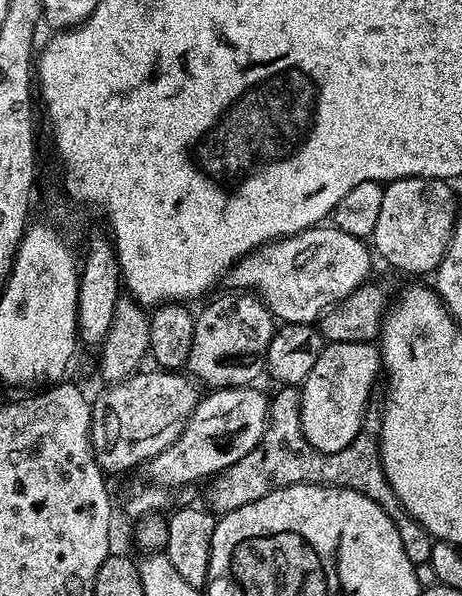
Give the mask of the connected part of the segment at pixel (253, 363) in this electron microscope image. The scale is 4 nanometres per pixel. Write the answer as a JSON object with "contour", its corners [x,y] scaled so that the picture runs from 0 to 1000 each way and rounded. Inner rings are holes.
{"contour":[[[496,493],[504,497],[478,497],[461,503],[433,525],[424,525],[418,545],[422,560],[413,574],[413,594],[409,596],[407,622],[437,646],[455,653],[519,651],[550,643],[548,638],[563,624],[576,622],[574,602],[578,587],[587,581],[587,567],[595,555],[595,532],[574,512],[571,503],[556,493]]]}

